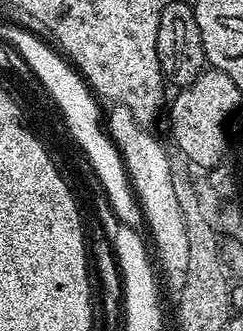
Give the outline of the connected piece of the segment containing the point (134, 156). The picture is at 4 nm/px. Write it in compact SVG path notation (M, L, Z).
M114 105L109 109L111 110L110 116L105 116L104 119L106 133L118 147L130 178L130 184L134 187L134 195L138 199L138 204L142 206L144 227L145 230L150 230L149 238L152 240L152 247L156 252L165 286L167 283L173 289L179 289L184 285L185 274L188 270L188 234L185 232L185 221L181 215L179 202L176 201L176 192L172 189L167 144L164 145L156 136L149 135L146 132L149 130L144 124L136 121L130 107Z

